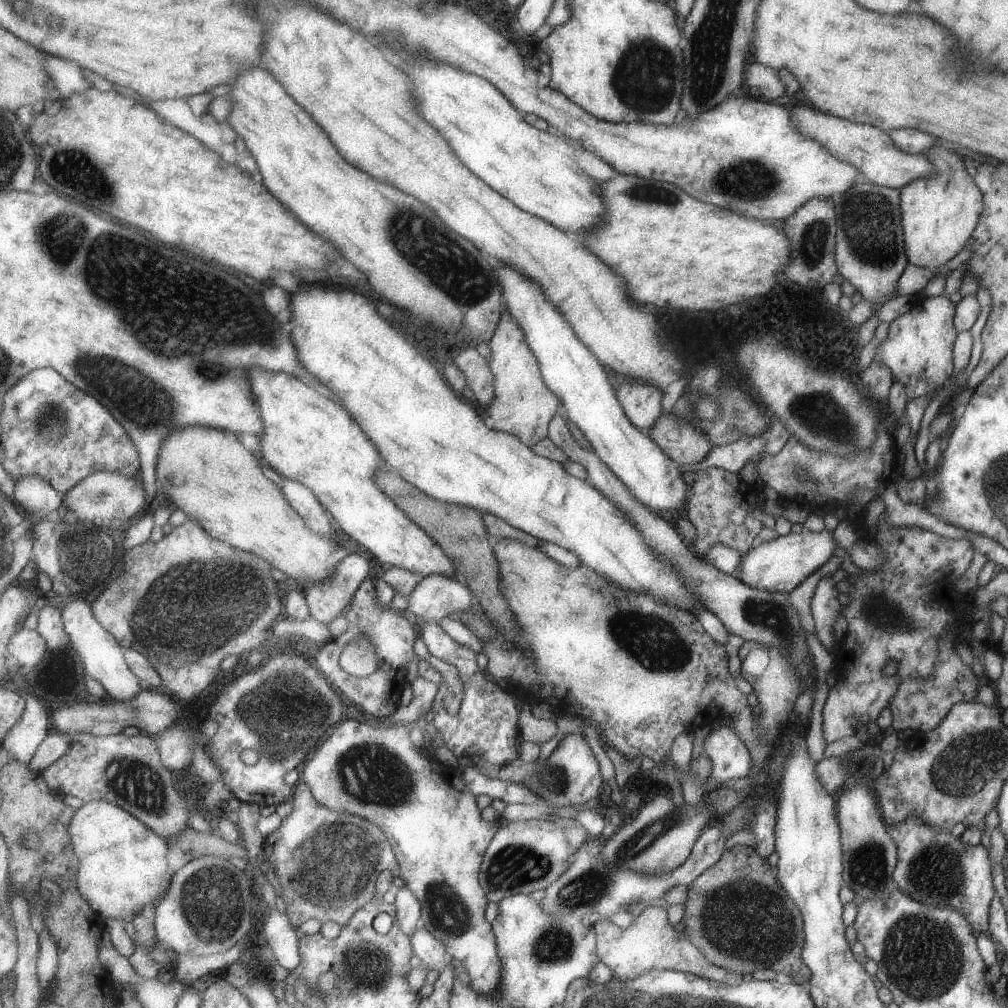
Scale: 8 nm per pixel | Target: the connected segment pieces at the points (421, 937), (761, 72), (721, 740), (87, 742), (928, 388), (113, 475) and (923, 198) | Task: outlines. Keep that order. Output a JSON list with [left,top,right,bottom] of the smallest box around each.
[[413,926,454,974],[744,62,786,103],[704,726,752,782],[43,731,194,842],[874,295,958,399],[65,471,149,529],[900,140,983,271]]

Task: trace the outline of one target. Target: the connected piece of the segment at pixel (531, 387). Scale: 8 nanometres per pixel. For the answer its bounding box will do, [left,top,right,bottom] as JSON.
[488,310,563,447]

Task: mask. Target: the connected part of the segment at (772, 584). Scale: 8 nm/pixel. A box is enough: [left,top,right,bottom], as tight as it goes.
[740,529,838,592]

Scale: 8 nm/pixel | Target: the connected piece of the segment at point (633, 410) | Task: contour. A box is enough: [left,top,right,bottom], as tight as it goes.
[618,382,662,431]

